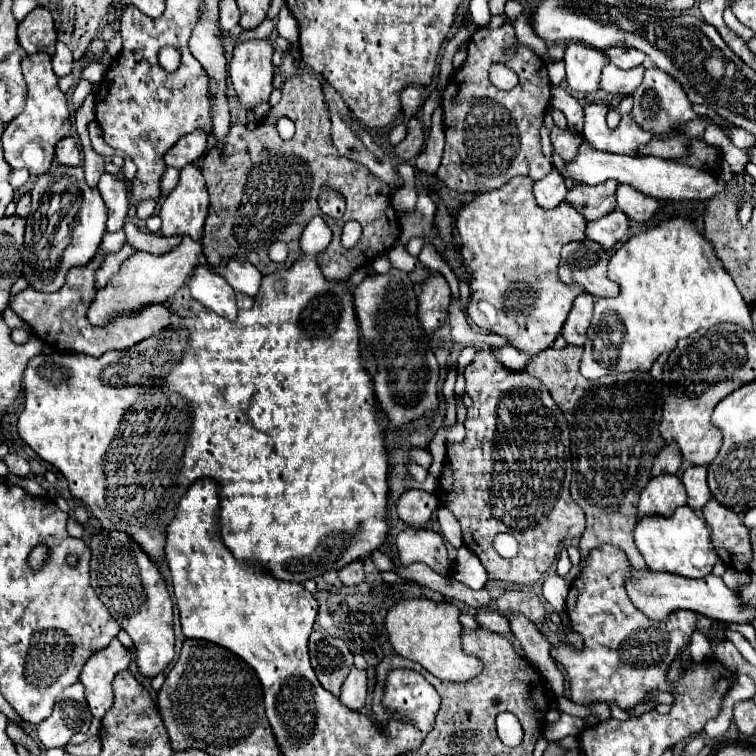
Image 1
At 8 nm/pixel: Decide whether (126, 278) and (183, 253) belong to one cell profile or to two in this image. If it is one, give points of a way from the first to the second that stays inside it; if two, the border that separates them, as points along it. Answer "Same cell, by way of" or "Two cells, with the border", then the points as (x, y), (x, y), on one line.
Same cell, by way of (154, 270)

